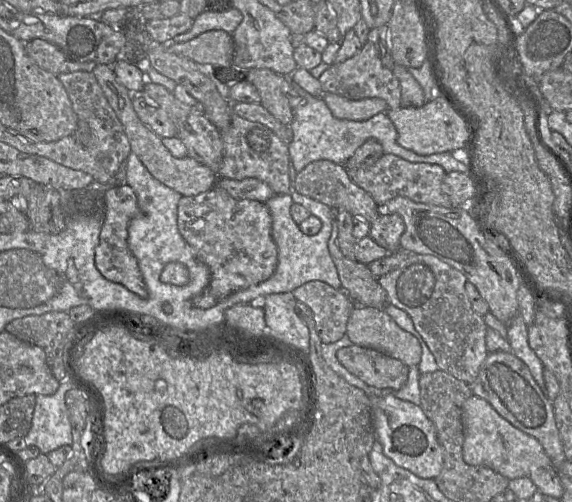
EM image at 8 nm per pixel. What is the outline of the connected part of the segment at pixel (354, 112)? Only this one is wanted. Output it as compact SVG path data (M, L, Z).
M324 93L322 99L335 118L365 121L381 112L387 112L387 102L381 98L349 100L334 93Z

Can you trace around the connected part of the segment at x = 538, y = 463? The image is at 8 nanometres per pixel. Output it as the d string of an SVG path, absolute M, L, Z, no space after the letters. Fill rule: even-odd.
M471 395L462 405L463 460L472 466L486 466L511 480L528 477L537 468L554 468L539 441L519 430L483 398Z

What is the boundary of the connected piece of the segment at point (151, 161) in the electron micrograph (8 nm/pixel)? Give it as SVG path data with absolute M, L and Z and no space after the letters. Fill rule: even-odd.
M97 64L92 73L123 126L130 143L131 152L139 157L154 178L182 196L196 196L207 192L215 185L219 177L209 167L189 156L174 157L163 145L162 138L141 122L132 105L134 94L117 81L112 66Z

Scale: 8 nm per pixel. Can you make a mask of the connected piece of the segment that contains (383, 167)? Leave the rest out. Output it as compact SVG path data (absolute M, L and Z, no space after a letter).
M383 154L372 166L349 169L347 172L350 179L370 194L379 207L402 196L417 203L453 208L449 197L441 189L446 172L440 165L409 162L394 154Z

